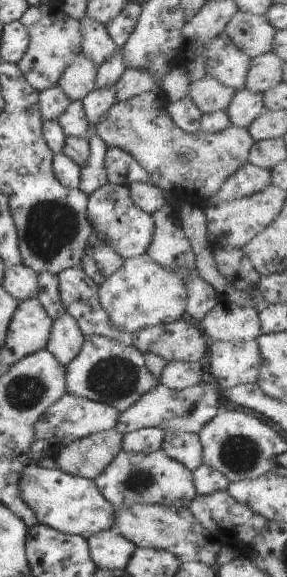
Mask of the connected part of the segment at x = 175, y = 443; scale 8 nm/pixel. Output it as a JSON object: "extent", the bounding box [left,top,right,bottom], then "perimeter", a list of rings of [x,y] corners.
{"extent":[161,431,203,472],"perimeter":[[[186,431],[166,432],[161,450],[170,459],[182,463],[191,472],[203,465],[202,444],[199,435],[196,433]]]}

